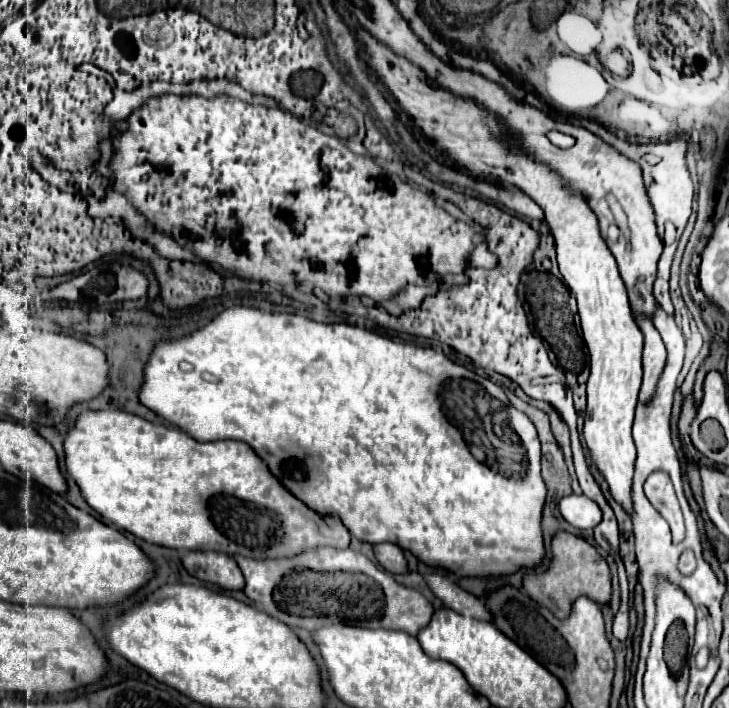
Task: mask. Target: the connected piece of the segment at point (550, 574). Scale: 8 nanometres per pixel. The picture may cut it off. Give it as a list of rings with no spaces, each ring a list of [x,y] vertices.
[[[556,532],[552,536],[552,560],[544,574],[528,572],[522,576],[522,586],[528,592],[528,596],[536,598],[538,604],[544,604],[550,608],[558,618],[568,616],[572,602],[578,596],[588,596],[598,604],[604,604],[610,600],[610,568],[606,560],[596,552],[592,544],[588,544],[582,536],[570,534],[570,532]]]

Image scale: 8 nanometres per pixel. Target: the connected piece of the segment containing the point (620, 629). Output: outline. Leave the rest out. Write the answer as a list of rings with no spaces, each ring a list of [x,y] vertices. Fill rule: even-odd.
[[[622,598],[620,610],[618,610],[616,616],[614,616],[612,634],[614,634],[614,638],[618,638],[618,640],[626,640],[626,636],[628,636],[628,604],[626,604],[626,598]]]

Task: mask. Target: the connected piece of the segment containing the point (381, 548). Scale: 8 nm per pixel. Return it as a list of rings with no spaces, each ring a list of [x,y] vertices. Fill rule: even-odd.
[[[382,542],[382,544],[374,544],[374,554],[376,560],[388,570],[388,572],[406,572],[406,560],[402,554],[402,548],[392,544],[392,542]]]

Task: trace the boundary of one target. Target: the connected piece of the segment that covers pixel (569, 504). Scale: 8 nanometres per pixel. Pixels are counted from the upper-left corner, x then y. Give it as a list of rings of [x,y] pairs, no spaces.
[[[564,496],[560,500],[560,512],[564,520],[578,530],[588,530],[600,524],[600,508],[586,496]]]

